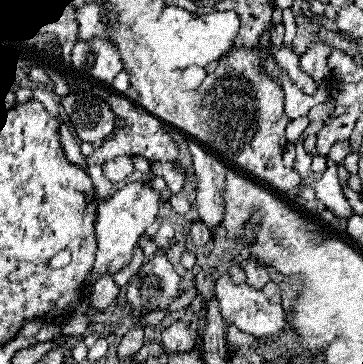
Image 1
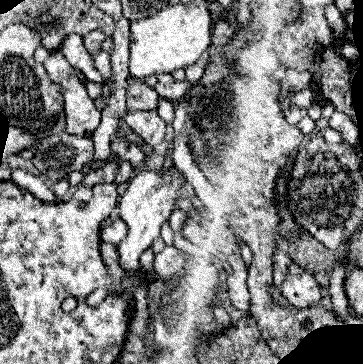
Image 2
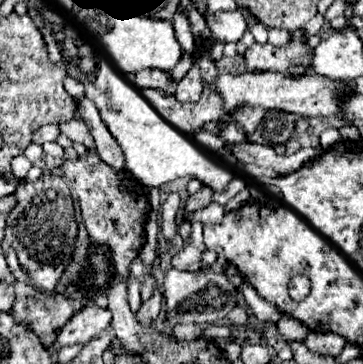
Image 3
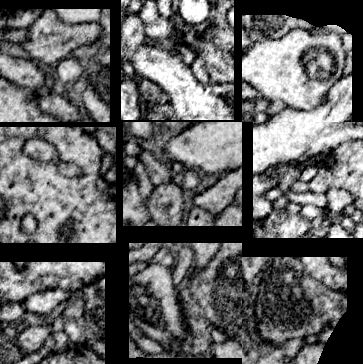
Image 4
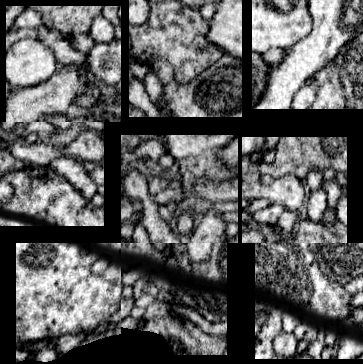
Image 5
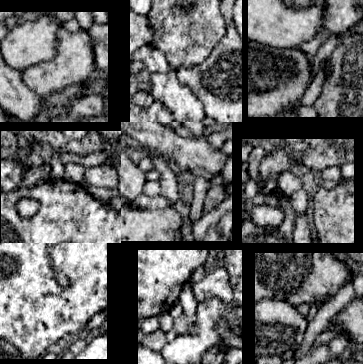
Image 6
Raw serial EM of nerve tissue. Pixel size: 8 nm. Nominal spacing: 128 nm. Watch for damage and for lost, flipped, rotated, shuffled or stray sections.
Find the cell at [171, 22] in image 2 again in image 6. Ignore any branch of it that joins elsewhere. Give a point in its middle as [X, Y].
[273, 4]

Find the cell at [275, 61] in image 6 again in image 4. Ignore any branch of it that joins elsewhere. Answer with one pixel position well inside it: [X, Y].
[199, 106]

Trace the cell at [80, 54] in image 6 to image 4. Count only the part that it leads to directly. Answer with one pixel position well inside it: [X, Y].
[49, 40]

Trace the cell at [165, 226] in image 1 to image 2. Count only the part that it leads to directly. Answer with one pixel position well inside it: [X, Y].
[169, 263]

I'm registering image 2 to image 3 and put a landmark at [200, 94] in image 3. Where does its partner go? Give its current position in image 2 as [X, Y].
[126, 103]

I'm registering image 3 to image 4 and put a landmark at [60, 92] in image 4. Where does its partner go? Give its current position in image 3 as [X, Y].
[313, 147]

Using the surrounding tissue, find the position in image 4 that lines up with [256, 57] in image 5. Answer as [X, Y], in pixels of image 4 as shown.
[284, 108]

